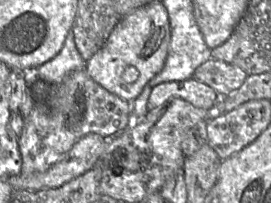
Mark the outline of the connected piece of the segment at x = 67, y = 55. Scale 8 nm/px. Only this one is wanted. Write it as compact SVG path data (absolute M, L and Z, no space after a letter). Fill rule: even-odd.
M73 28L67 34L60 52L35 70L33 79L39 86L61 83L70 73L86 69L86 61L77 50Z

